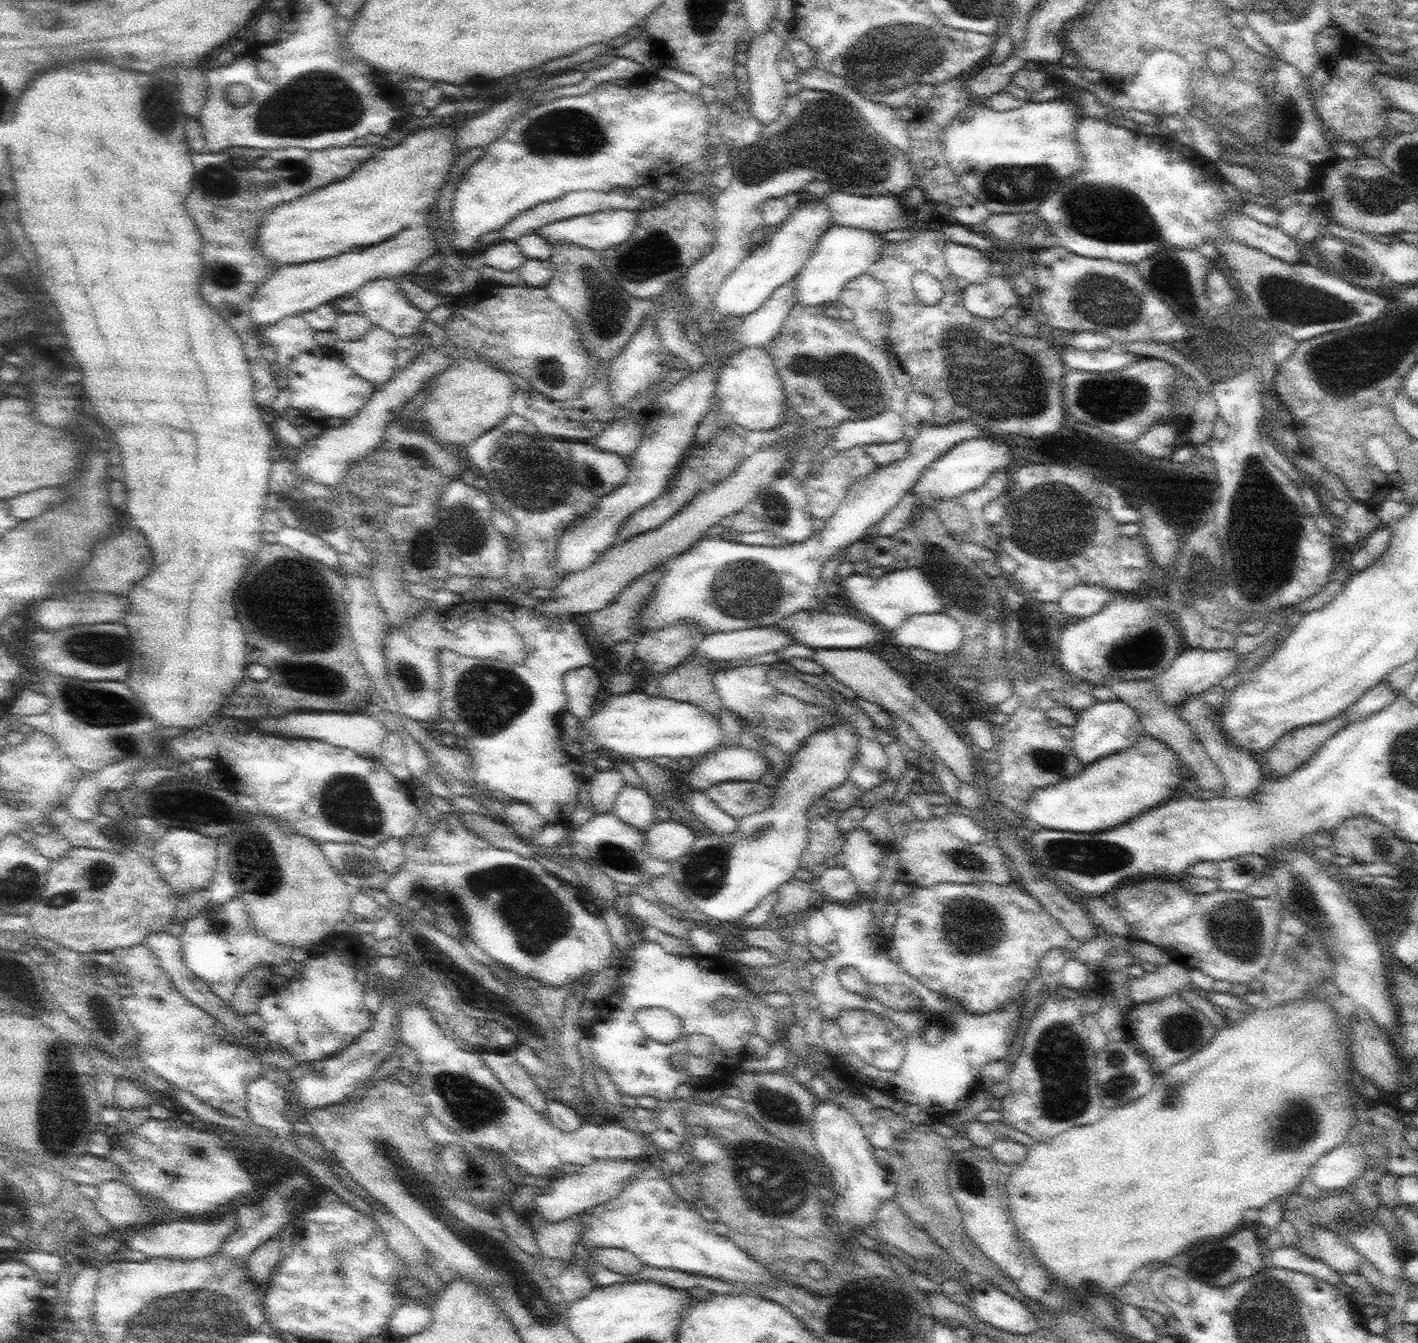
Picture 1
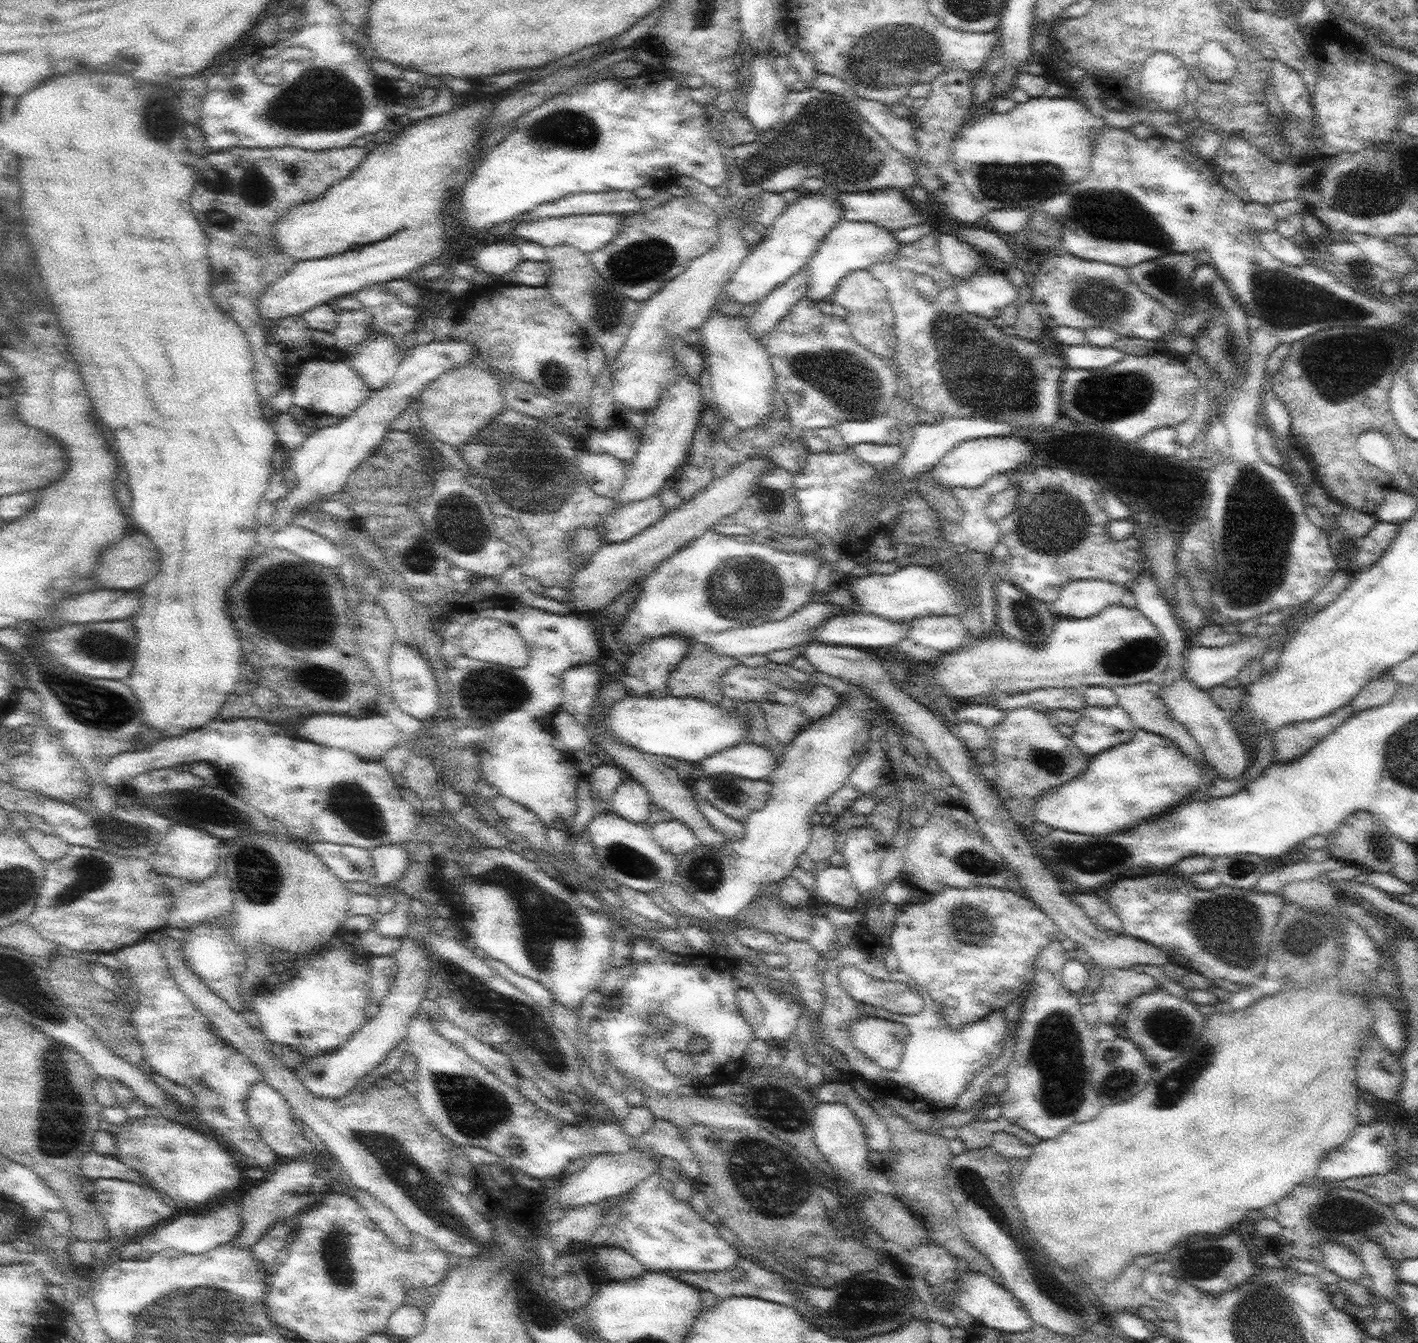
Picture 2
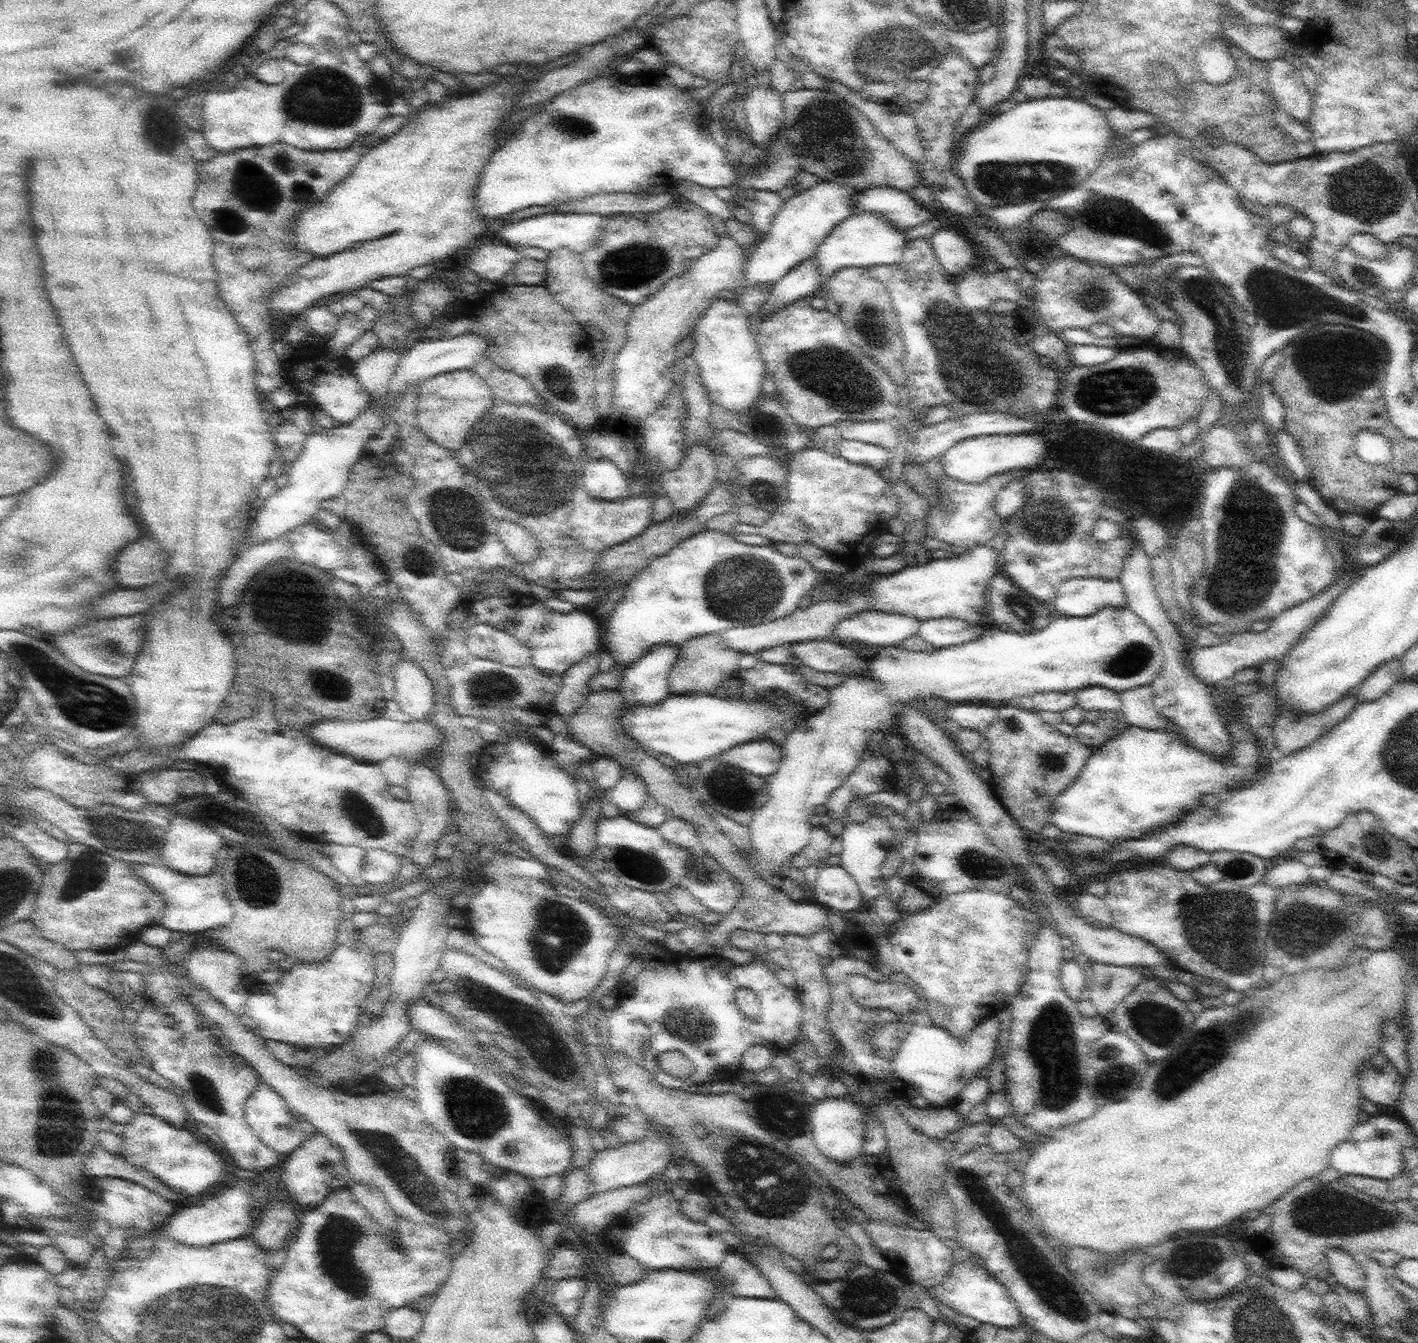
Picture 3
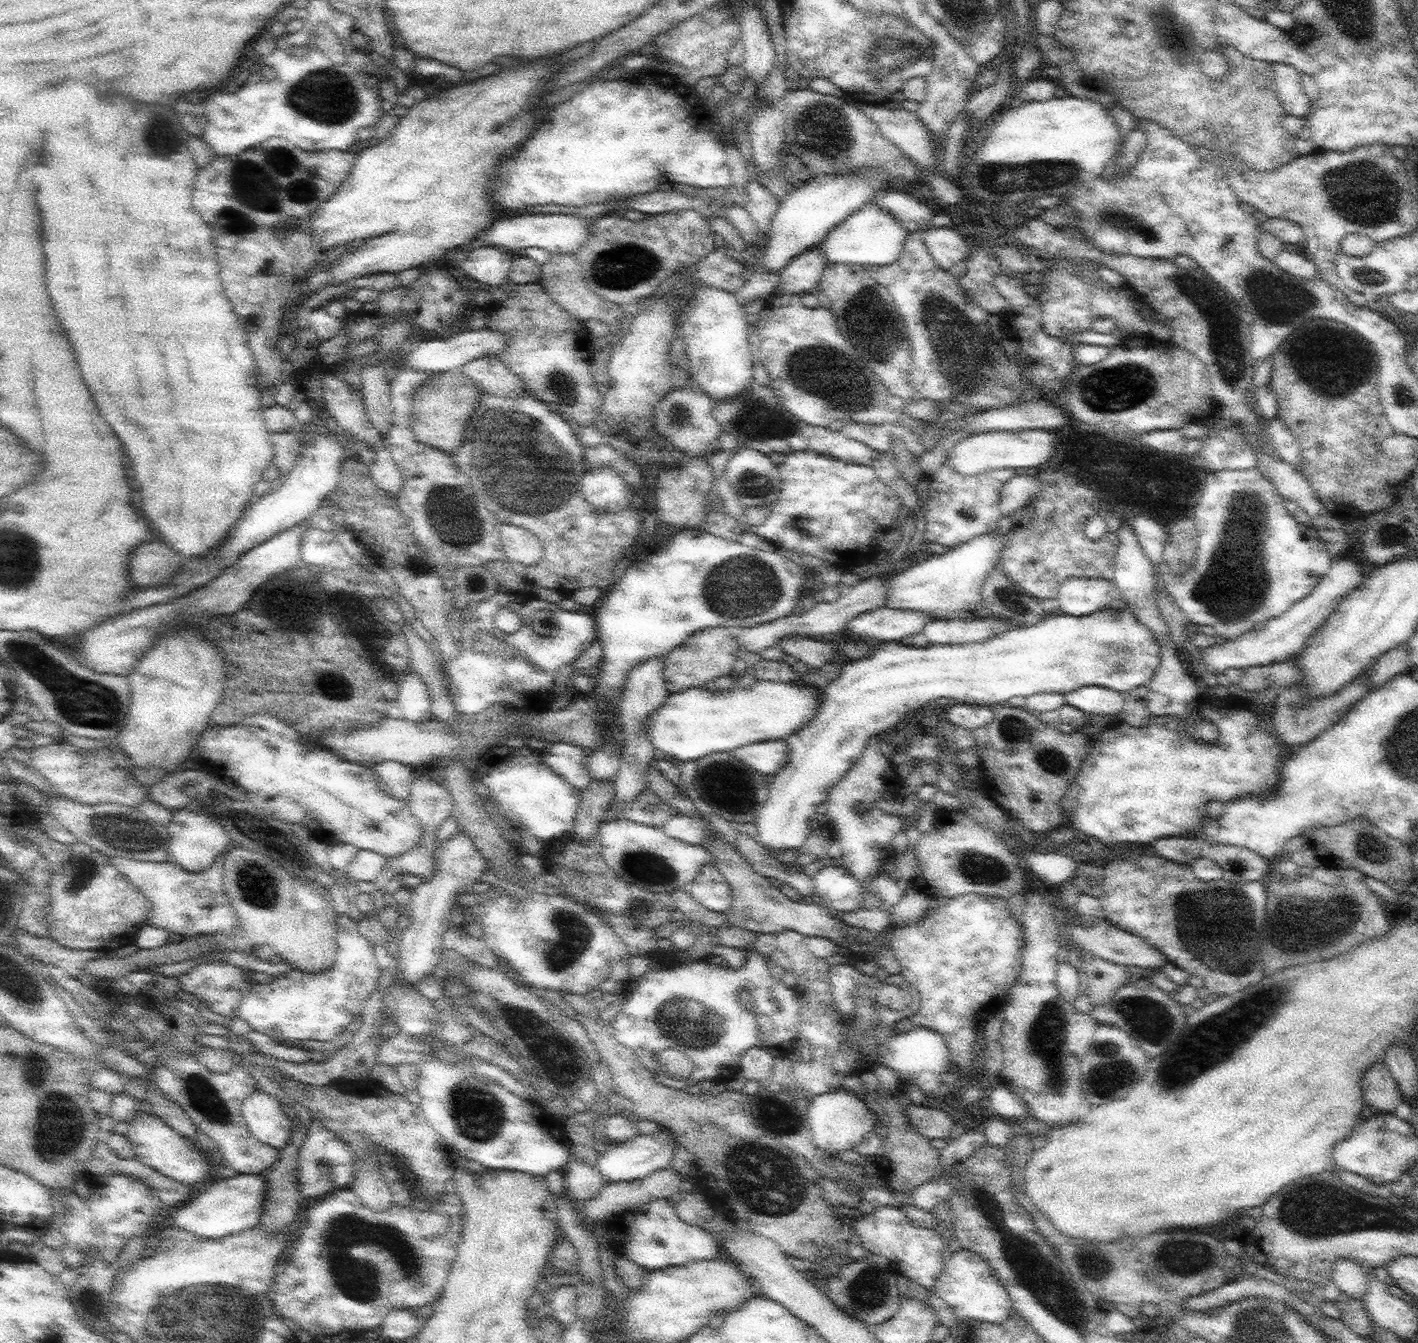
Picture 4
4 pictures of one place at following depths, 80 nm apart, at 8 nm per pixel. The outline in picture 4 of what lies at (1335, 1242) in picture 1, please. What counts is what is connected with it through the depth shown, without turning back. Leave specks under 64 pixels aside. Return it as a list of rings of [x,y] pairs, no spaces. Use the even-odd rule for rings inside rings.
[[[1339,1258],[1333,1266],[1333,1279],[1342,1293],[1352,1298],[1360,1298],[1368,1292],[1368,1271],[1355,1260]]]

